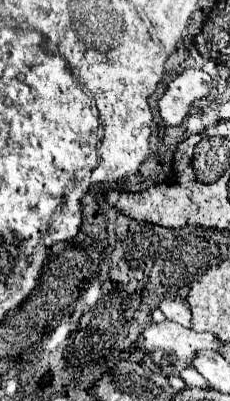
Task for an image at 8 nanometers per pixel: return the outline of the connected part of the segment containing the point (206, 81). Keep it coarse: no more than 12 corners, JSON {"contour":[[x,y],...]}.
{"contour":[[202,69],[176,75],[158,109],[168,125],[180,125],[190,105],[210,93]]}

